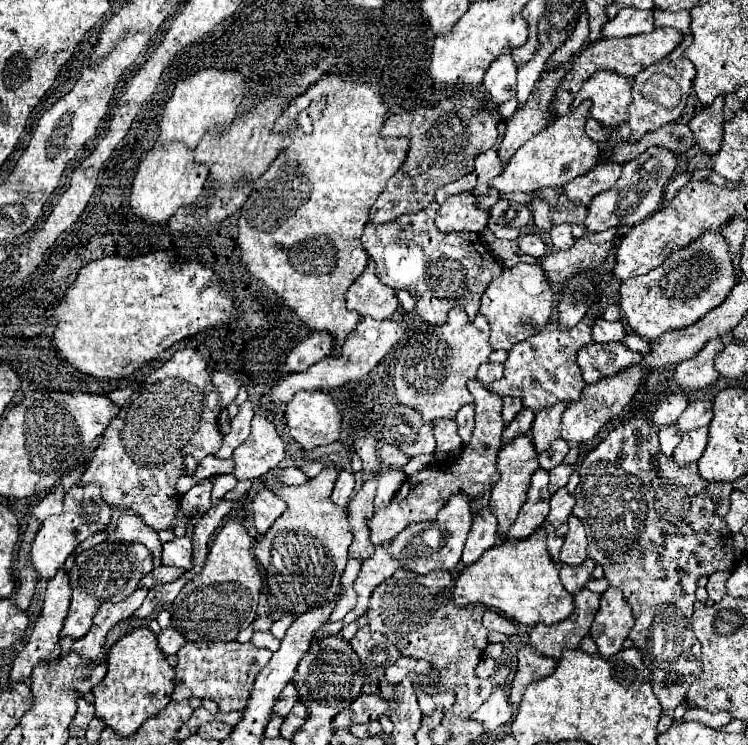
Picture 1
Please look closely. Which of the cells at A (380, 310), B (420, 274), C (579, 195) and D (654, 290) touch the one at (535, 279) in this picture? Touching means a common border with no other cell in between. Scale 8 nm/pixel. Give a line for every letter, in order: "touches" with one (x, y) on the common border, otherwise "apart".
A: apart
B: touches (486, 288)
C: apart
D: apart

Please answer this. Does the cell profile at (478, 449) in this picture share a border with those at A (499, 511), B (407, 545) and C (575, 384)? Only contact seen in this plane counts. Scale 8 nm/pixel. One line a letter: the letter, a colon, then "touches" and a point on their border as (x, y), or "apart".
A: touches (496, 469)
B: touches (436, 514)
C: touches (494, 392)

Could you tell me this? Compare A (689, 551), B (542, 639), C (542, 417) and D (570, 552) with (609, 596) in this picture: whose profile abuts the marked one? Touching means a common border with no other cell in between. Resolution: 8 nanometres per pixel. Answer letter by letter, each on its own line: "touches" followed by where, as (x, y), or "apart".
A: touches (627, 604)
B: touches (595, 614)
C: apart
D: apart

